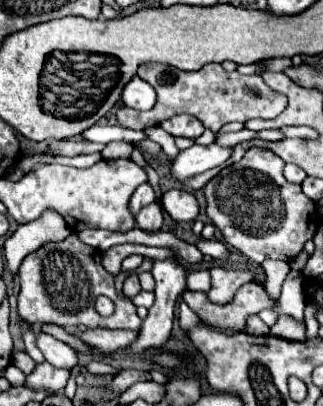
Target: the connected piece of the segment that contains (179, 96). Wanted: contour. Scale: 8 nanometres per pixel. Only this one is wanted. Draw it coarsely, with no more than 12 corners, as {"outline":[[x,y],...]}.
{"outline":[[141,65],[153,109],[119,107],[129,129],[175,115],[217,133],[225,123],[273,119],[287,97],[257,73]]}

